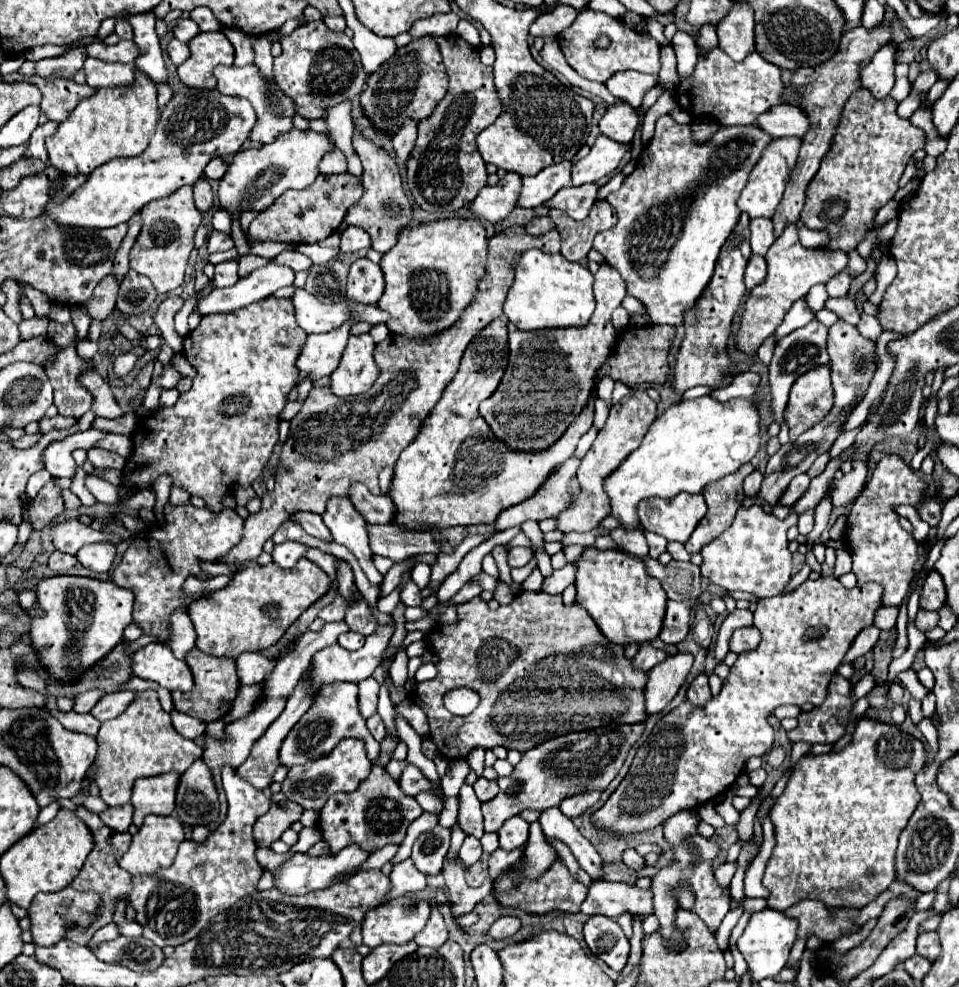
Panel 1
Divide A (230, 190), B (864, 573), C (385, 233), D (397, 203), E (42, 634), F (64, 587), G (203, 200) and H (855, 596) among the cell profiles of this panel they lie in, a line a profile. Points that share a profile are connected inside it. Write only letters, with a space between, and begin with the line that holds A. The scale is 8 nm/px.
A
B
C D
E F
G
H

